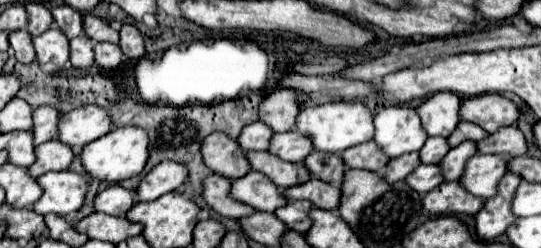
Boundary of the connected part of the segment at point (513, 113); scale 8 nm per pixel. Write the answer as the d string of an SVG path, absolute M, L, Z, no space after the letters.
M484 94L462 100L460 118L478 124L492 134L502 126L512 126L518 120L518 108L512 100L500 94Z

